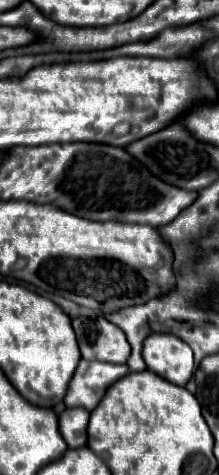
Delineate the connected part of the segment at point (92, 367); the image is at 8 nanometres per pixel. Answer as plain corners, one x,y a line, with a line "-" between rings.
82,359
68,385
68,393
64,397
66,407
84,407
92,411
104,397
106,389
126,373
128,373
126,365

